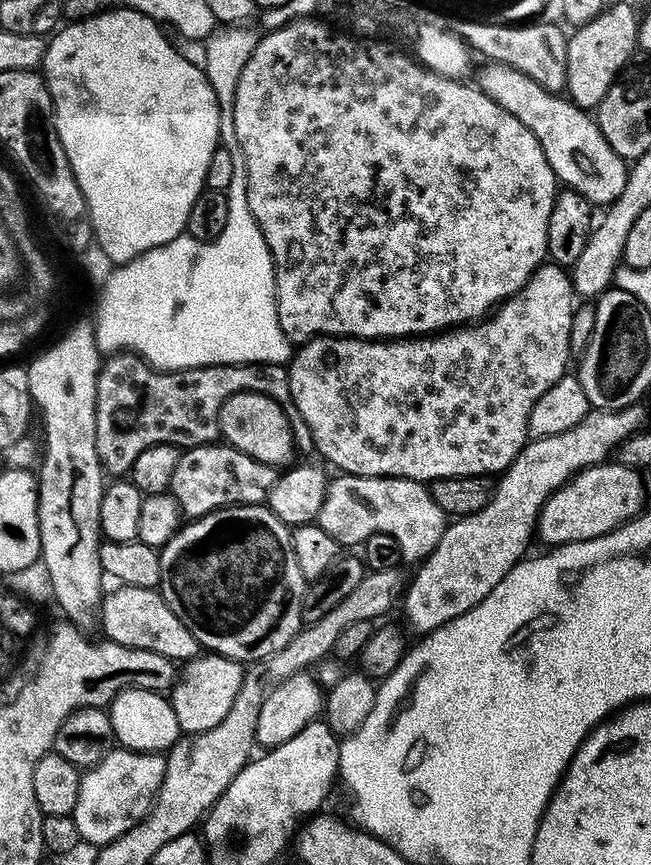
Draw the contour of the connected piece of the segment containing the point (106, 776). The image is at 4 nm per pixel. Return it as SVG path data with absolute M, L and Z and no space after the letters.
M113 747L93 768L81 775L78 802L74 802L71 817L85 845L103 846L126 834L140 823L152 808L152 801L162 786L166 774L167 755L158 752L135 752Z

